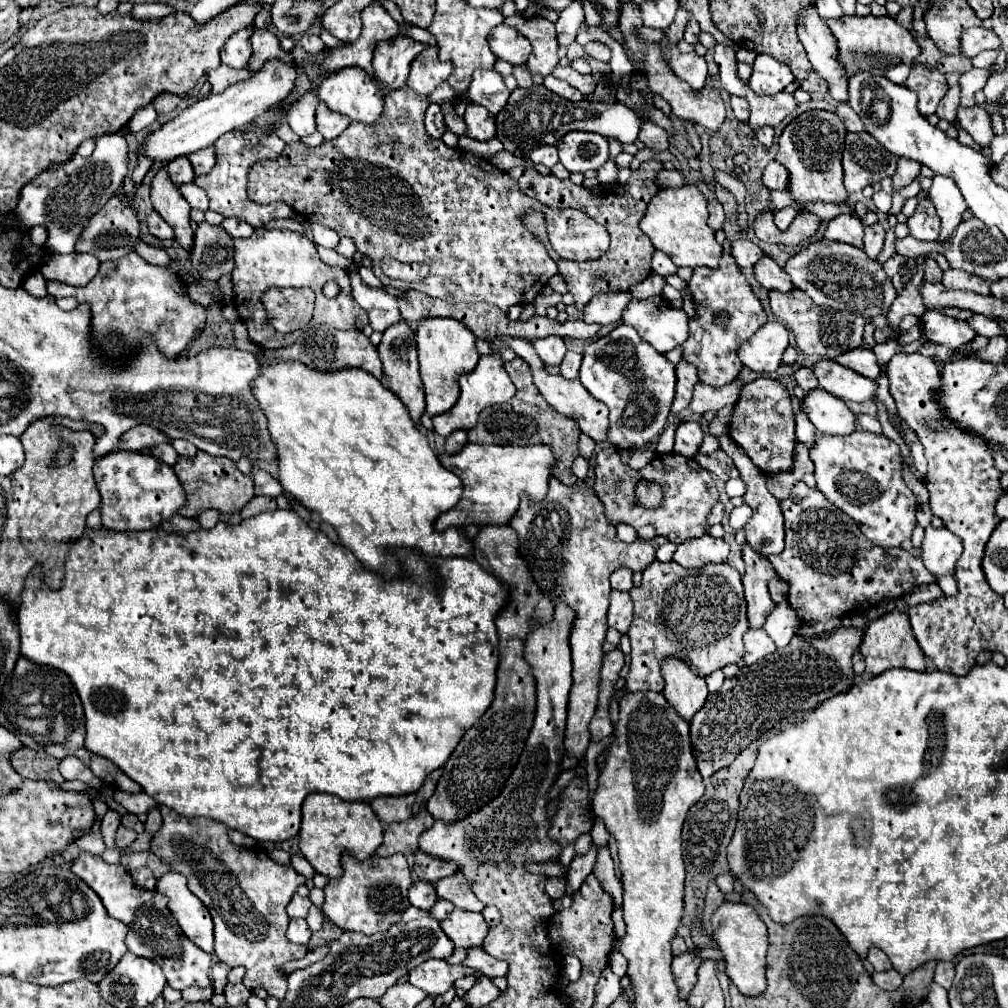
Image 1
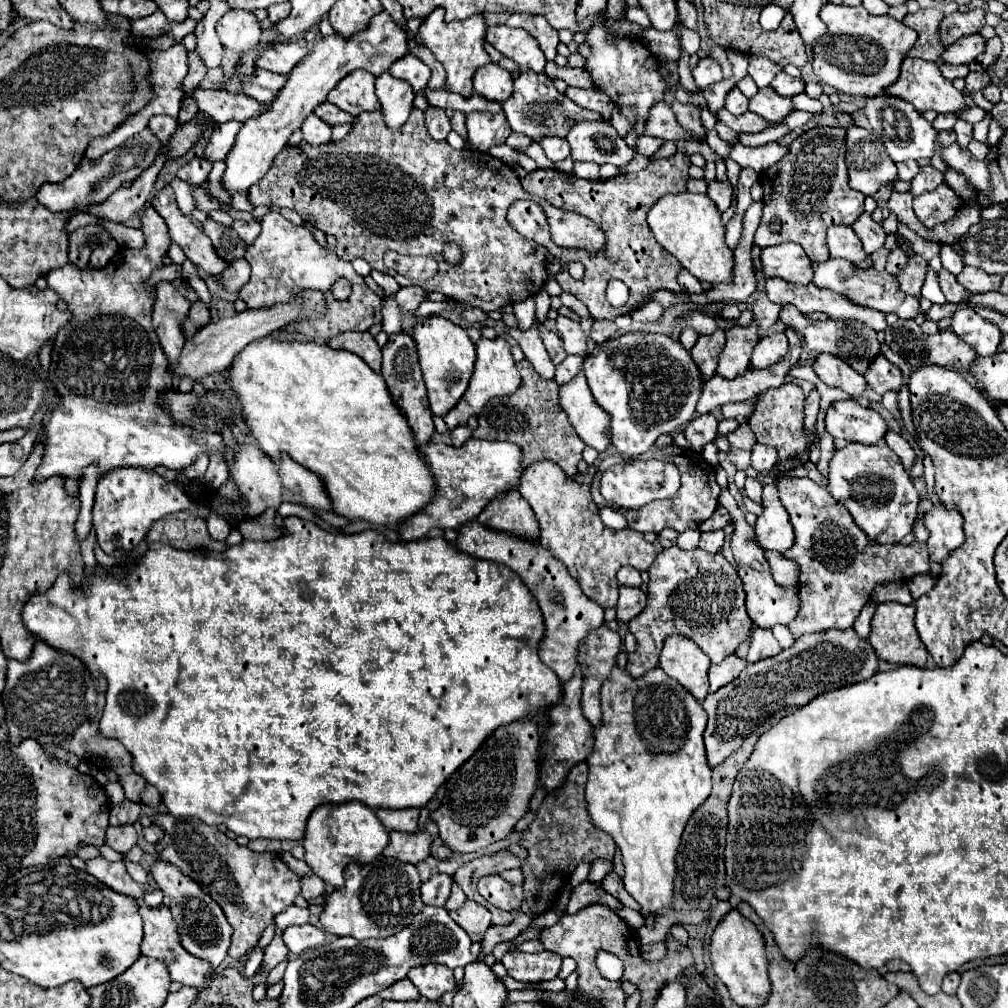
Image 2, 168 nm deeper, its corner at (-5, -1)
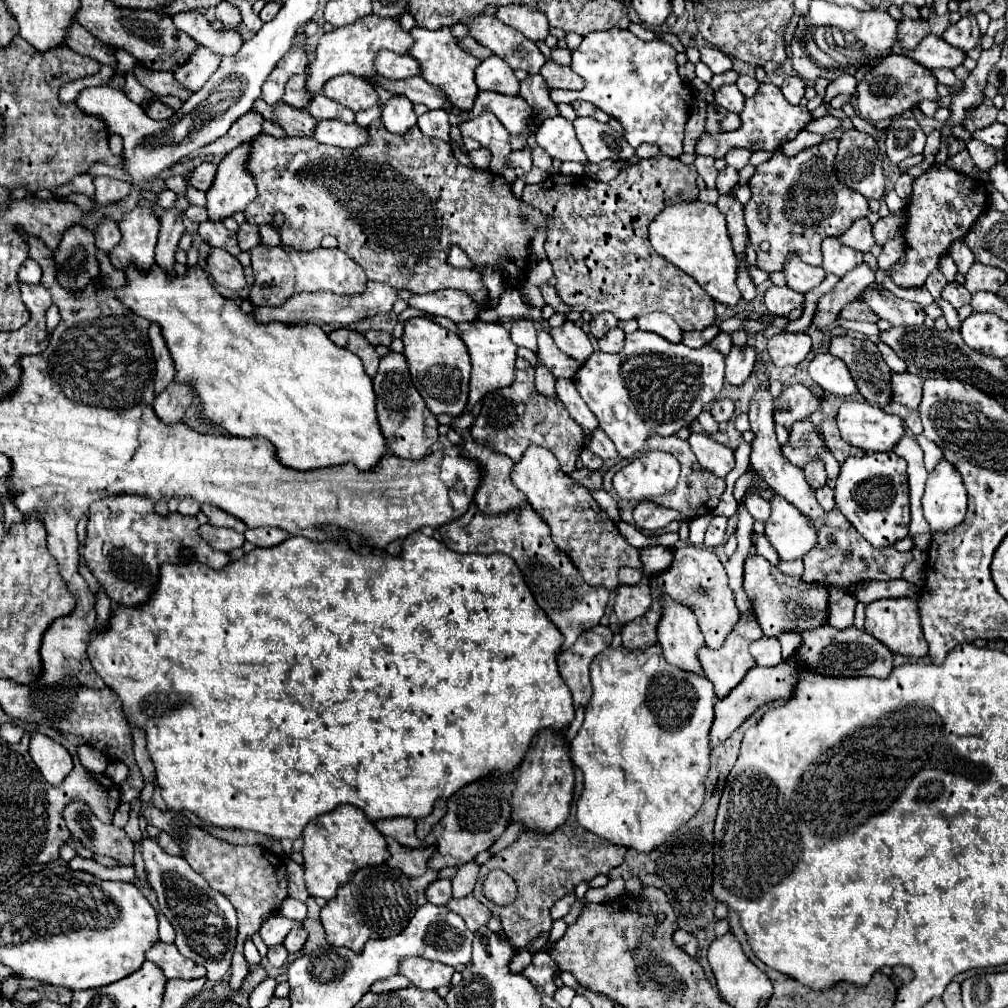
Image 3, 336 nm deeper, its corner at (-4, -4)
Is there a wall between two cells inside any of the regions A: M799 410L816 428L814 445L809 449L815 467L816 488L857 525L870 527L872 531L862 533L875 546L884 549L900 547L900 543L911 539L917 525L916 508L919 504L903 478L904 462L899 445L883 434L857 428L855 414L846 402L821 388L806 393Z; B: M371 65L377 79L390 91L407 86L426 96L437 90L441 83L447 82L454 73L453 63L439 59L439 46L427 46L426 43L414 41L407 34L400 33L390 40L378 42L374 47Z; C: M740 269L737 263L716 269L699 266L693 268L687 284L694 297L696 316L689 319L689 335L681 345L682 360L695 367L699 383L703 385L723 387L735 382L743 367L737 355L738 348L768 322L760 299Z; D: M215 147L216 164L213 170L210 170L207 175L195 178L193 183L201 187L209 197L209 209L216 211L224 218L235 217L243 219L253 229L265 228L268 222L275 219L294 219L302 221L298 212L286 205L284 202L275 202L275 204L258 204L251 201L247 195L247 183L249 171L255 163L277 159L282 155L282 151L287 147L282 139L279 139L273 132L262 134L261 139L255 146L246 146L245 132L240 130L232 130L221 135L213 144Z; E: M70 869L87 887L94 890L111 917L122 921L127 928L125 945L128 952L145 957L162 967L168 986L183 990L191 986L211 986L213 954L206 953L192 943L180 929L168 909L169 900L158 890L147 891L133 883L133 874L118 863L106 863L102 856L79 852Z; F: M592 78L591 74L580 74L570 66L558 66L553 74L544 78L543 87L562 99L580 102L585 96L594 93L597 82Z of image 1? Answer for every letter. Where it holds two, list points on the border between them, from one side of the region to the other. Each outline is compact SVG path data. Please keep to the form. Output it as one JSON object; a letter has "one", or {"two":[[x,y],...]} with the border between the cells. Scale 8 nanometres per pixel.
{"A":{"two":[[857,429],[846,434],[816,432]]},"B":{"two":[[427,46],[411,61],[406,81],[407,85]]},"C":"one","D":"one","E":"one","F":{"two":[[552,76],[556,76],[574,86],[584,96]]}}

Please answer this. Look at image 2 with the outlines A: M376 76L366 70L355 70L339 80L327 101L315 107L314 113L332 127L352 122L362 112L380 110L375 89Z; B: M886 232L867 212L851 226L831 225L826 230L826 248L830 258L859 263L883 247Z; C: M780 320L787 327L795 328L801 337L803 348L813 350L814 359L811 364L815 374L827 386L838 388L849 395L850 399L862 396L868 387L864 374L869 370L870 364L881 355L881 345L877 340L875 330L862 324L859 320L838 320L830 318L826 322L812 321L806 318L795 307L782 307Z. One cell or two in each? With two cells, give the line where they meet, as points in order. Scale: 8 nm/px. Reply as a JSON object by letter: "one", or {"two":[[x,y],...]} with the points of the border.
{"A":{"two":[[327,101],[334,103],[353,117]]},"B":{"two":[[851,226],[862,248],[868,254]]},"C":{"two":[[815,355],[821,352],[837,355],[863,375]]}}

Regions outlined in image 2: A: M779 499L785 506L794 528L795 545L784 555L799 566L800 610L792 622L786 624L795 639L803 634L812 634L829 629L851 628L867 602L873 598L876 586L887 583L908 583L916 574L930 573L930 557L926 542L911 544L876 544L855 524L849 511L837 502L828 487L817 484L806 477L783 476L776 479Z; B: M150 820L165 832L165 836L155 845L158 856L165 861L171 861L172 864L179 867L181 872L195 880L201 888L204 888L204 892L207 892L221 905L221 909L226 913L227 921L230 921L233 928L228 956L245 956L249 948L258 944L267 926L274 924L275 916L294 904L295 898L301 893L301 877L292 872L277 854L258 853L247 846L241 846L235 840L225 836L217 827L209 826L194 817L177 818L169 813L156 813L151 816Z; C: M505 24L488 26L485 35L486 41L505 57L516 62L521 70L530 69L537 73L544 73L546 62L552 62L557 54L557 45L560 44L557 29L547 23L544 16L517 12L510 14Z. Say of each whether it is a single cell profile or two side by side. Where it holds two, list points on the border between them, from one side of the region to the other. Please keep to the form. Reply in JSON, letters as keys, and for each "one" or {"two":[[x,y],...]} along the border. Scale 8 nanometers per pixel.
{"A":"one","B":"one","C":{"two":[[504,24],[510,27],[523,28],[538,45],[547,61]]}}

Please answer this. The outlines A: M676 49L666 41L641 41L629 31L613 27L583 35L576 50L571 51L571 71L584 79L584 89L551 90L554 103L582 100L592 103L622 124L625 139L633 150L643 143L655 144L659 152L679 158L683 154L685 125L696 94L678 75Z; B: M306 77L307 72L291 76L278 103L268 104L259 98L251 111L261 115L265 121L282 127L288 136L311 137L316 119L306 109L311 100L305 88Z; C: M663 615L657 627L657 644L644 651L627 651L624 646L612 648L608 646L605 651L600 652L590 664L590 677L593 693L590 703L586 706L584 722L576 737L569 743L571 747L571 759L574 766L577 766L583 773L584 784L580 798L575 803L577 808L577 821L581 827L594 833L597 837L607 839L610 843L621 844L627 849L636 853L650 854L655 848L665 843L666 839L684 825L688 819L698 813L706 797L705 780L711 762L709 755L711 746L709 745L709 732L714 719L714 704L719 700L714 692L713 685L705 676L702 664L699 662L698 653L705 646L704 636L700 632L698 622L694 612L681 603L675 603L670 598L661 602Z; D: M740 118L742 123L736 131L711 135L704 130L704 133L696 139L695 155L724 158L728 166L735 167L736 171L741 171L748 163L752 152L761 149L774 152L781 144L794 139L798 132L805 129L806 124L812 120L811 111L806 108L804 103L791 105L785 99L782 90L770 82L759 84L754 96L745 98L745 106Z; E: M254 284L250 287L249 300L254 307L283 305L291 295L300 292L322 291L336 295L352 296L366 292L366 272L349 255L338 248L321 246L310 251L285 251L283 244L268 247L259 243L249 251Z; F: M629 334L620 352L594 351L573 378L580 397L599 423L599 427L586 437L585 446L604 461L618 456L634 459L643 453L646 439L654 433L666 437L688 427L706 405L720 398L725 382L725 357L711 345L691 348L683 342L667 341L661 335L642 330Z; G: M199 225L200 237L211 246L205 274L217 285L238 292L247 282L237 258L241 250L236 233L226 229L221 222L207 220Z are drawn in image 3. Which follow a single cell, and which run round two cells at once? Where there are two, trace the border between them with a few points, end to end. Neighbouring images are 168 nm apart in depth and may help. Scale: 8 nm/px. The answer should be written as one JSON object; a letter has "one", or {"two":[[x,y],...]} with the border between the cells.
{"A":"one","B":{"two":[[281,101],[293,106],[305,109]]},"C":{"two":[[657,644],[660,647],[662,656],[670,664],[677,666],[681,670],[703,676]]},"D":{"two":[[751,152],[745,147],[734,146],[724,157]]},"E":"one","F":{"two":[[599,425],[613,443],[619,455]]},"G":{"two":[[211,248],[214,246],[221,247],[236,257]]}}

